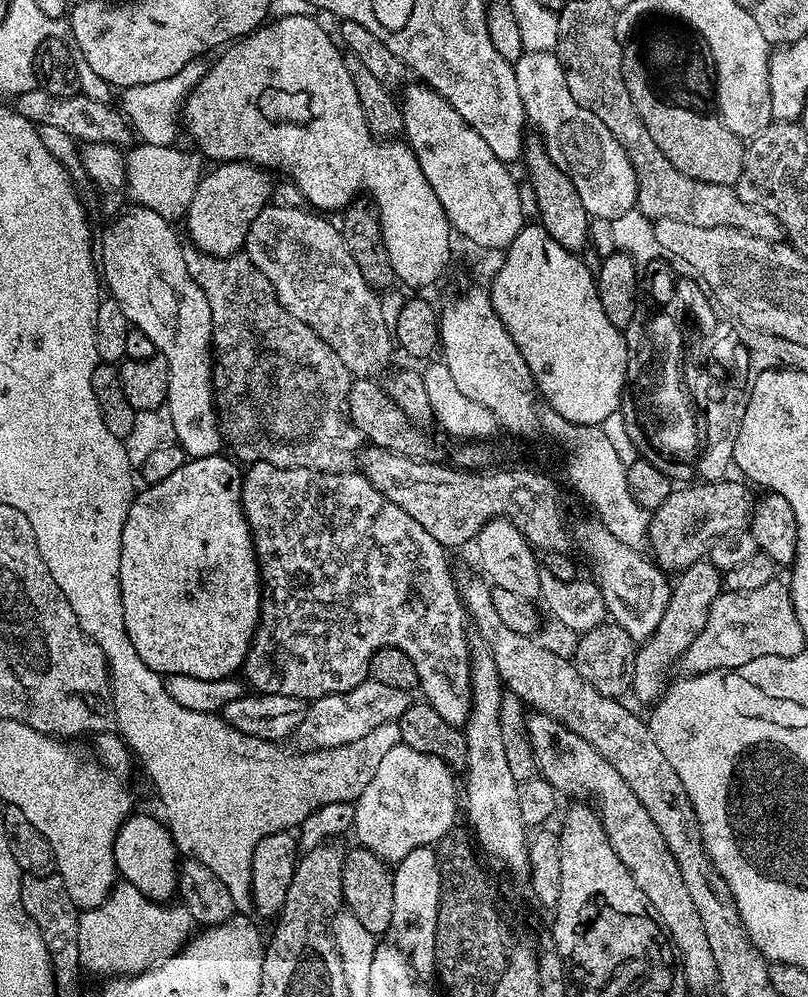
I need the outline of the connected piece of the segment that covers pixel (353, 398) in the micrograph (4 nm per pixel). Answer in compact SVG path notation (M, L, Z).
M353 379L352 388L348 391L348 419L351 420L352 425L360 431L361 437L365 441L371 442L377 448L386 448L391 452L398 452L413 457L416 460L430 460L433 462L440 462L445 459L444 448L431 436L428 432L423 432L421 425L417 421L411 420L410 417L404 413L402 406L398 406L398 402L394 402L394 398L390 398L390 394L380 385L376 385L375 379Z

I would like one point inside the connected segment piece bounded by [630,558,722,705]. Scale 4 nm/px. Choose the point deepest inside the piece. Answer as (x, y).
(693, 591)

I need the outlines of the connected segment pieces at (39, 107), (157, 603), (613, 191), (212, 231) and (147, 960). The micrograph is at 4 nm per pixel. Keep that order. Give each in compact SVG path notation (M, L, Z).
M37 86L31 91L15 97L14 107L16 112L26 117L30 123L37 126L58 126L58 130L66 130L66 134L70 134L73 140L84 144L128 146L134 140L132 126L119 107L94 102L94 98L83 94L55 96L54 94L46 94Z
M224 454L215 456L198 456L195 458L185 459L182 466L178 466L178 470L174 470L174 474L170 474L170 478L162 478L162 482L157 484L149 484L143 490L137 491L132 498L132 505L126 514L126 522L122 526L122 550L120 551L120 593L122 594L122 614L126 622L126 634L130 634L130 642L134 642L134 650L138 650L138 658L142 658L142 662L146 662L146 666L150 666L150 670L159 672L161 676L167 678L174 674L190 674L190 678L206 678L207 680L227 680L235 677L237 673L244 667L244 659L248 653L248 647L252 645L252 635L256 632L256 625L260 622L260 567L256 561L256 551L252 549L252 535L248 529L248 523L244 517L244 508L240 505L242 502L242 486L244 478L242 468L235 459L227 460Z
M521 51L519 55L514 67L525 117L540 127L538 136L549 158L572 179L589 217L611 221L635 209L638 182L626 150L622 150L618 138L606 130L598 114L590 114L590 110L574 102L574 94L570 94L570 86L566 86L564 67L555 51Z
M242 160L220 162L215 165L213 172L205 171L200 177L194 190L194 198L190 198L190 206L186 213L188 220L188 236L191 247L200 248L211 256L235 256L245 247L248 228L259 212L269 203L268 195L272 192L271 171L254 164L245 164Z
M117 883L112 895L96 908L79 913L80 917L80 963L85 969L97 972L103 978L134 976L156 967L162 960L176 955L188 943L194 932L192 915L182 906L172 902L160 903L147 900L133 884Z

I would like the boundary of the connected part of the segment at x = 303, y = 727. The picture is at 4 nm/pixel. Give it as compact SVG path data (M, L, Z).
M365 678L358 686L345 692L319 696L308 704L308 712L302 718L294 740L300 746L335 746L349 744L358 738L366 738L370 730L383 724L399 721L402 713L414 703L413 697L398 686L385 686L382 682Z

